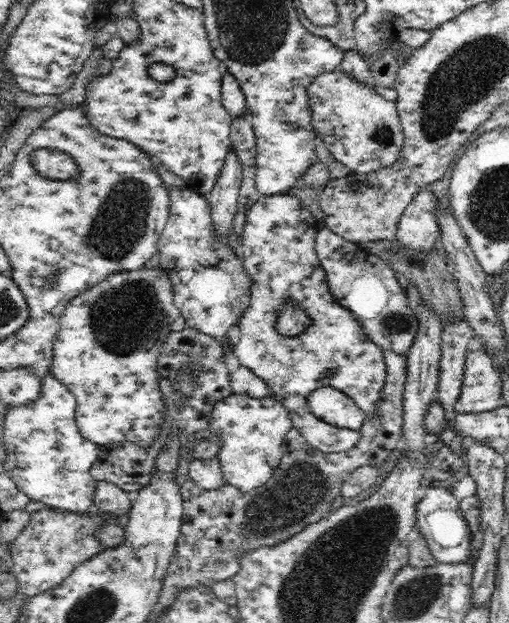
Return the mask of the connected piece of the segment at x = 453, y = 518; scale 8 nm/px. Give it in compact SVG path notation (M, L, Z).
M429 487L427 495L416 506L416 525L427 540L429 549L438 563L456 564L467 561L471 552L470 528L460 508L460 503L445 487Z

